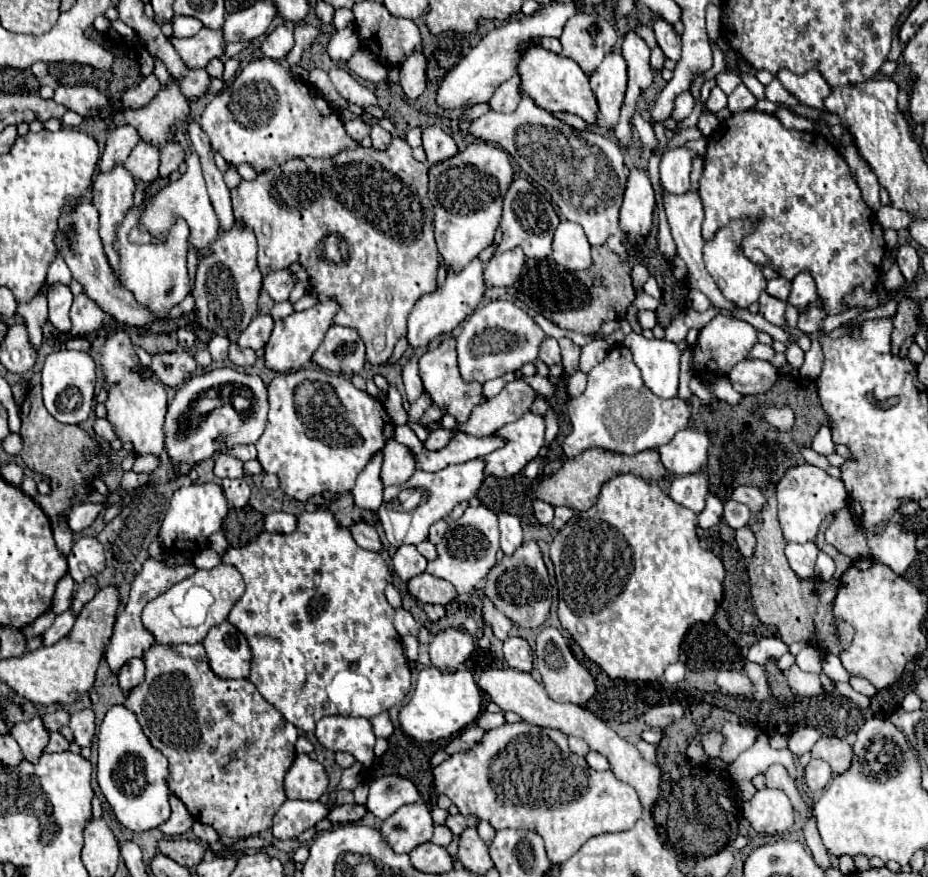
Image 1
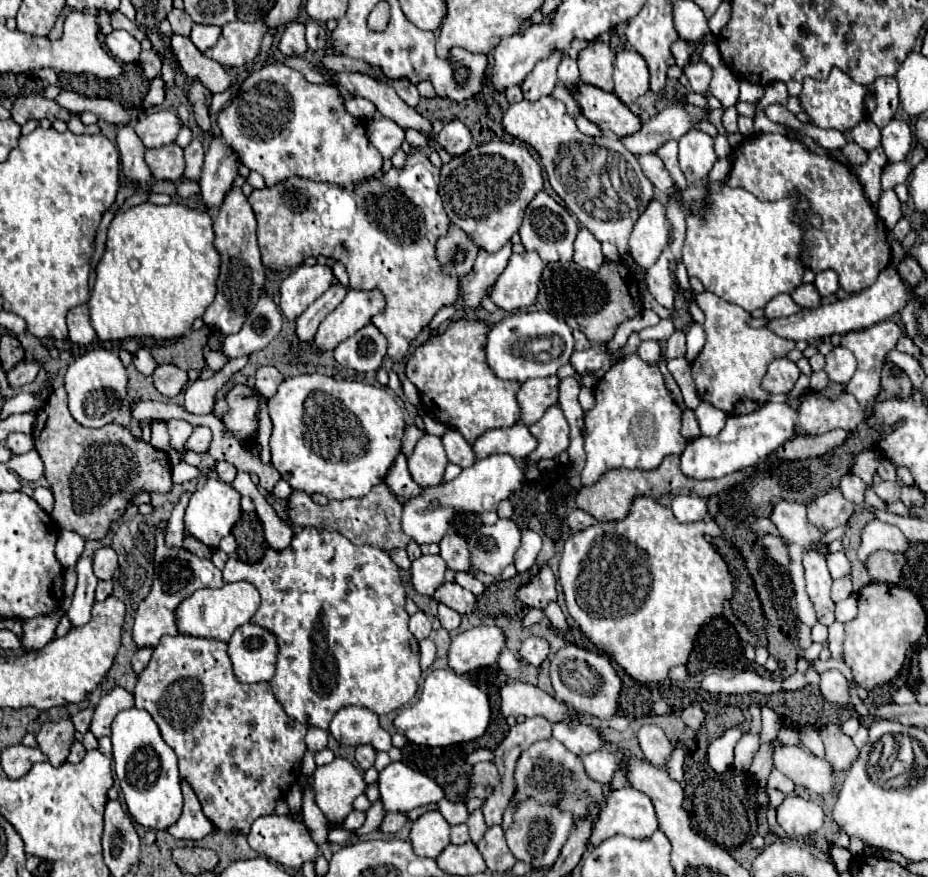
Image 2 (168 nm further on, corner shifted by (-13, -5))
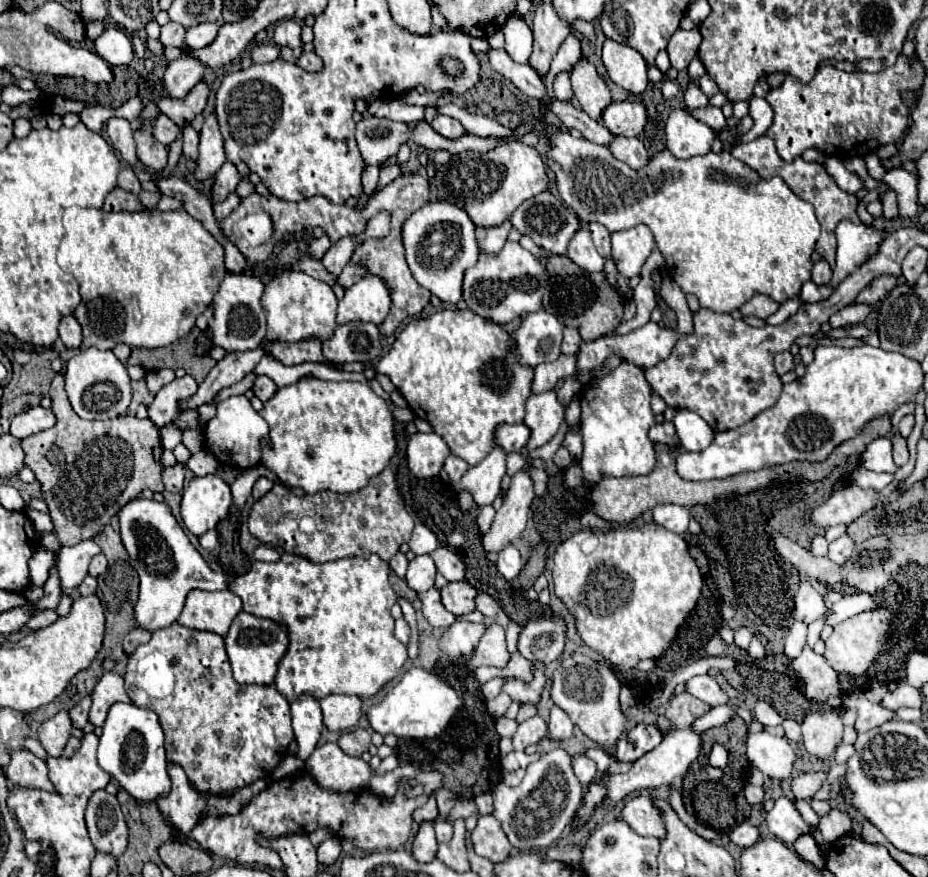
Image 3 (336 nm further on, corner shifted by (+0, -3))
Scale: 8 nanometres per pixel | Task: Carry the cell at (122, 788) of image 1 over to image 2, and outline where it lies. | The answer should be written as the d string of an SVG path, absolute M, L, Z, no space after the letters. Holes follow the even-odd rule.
M128 708L118 712L112 722L114 770L120 780L128 810L146 828L166 830L182 814L182 790L176 752L162 740L160 728L146 710Z

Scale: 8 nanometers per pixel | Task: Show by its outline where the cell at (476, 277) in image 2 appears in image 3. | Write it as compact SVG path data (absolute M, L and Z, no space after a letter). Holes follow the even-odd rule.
M505 220L505 224L495 226L495 228L477 228L475 236L477 236L479 252L483 252L487 256L499 254L503 244L507 242L507 232L509 230L511 230L511 222L509 220Z

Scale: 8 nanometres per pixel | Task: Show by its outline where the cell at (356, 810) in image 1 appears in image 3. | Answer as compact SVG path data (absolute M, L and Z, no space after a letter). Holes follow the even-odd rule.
M433 794L423 806L413 812L413 819L417 823L421 823L425 820L433 821L437 816L437 802Z

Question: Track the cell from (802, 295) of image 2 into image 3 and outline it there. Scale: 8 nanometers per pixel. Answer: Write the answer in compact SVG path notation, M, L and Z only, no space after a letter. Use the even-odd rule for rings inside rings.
M807 282L803 284L801 292L799 292L799 300L801 302L819 302L819 300L825 300L831 296L831 286L817 286L813 282Z

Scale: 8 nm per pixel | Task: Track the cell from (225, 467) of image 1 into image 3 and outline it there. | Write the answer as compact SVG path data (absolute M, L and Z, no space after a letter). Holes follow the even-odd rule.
M201 450L197 454L193 454L187 462L189 470L193 470L195 476L209 476L209 474L215 474L217 472L217 464L219 460L215 460L215 456L211 456L211 452L207 450Z

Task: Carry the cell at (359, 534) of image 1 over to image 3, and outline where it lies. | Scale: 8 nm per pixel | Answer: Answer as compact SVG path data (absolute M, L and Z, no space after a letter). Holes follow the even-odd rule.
M397 552L397 554L389 560L389 566L395 570L395 574L397 574L399 578L405 578L405 572L407 572L407 558L405 558L405 554Z

